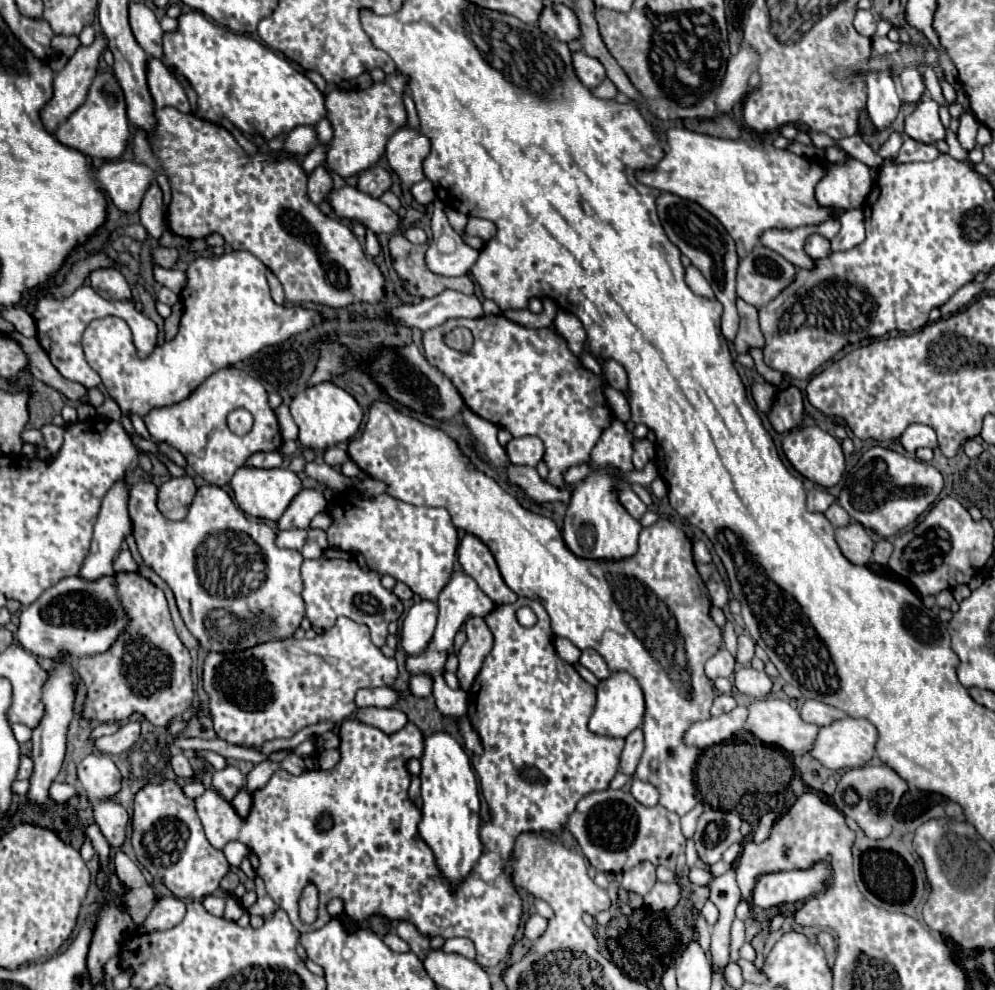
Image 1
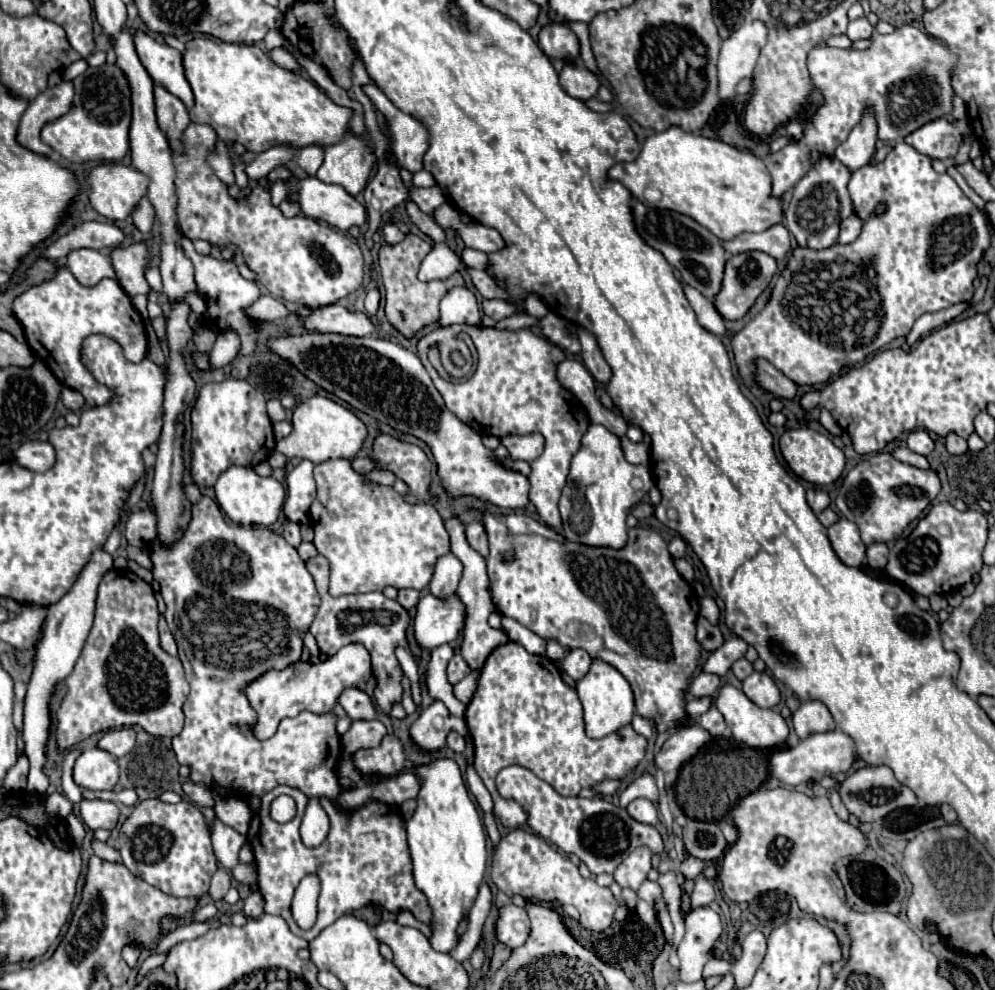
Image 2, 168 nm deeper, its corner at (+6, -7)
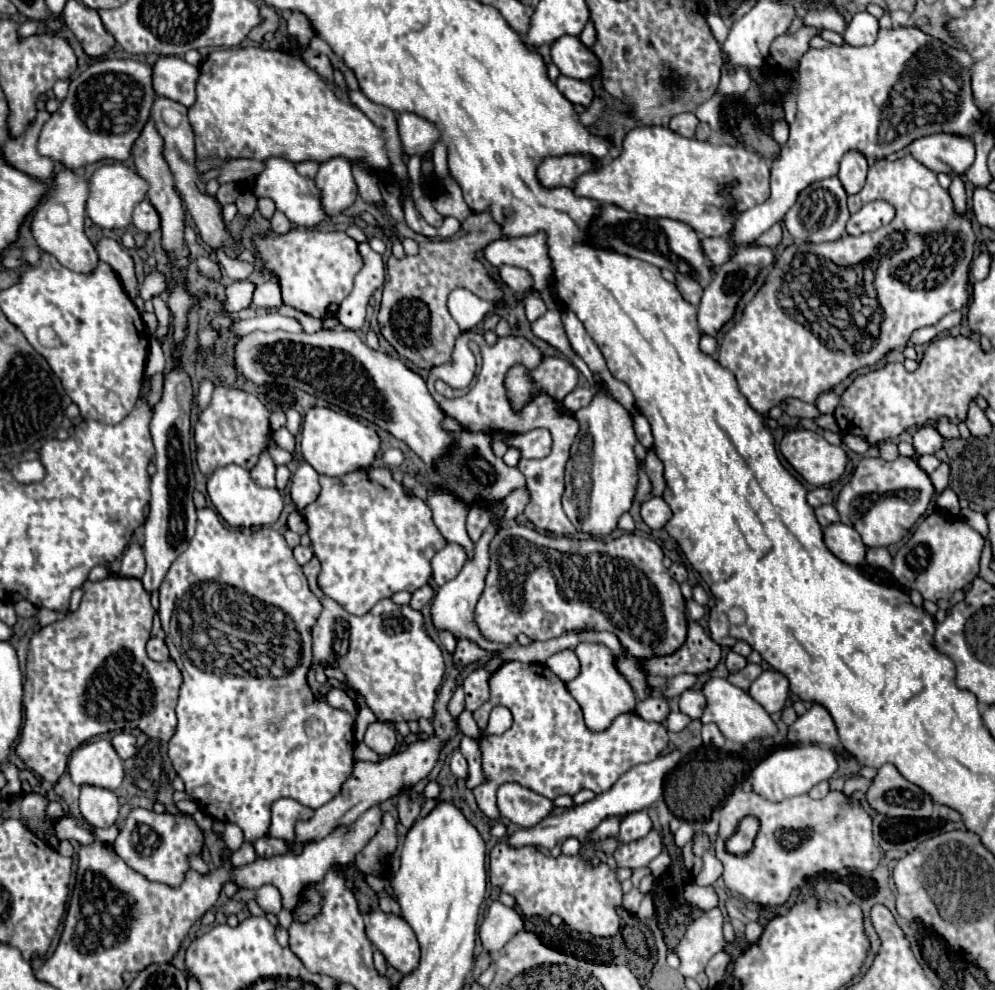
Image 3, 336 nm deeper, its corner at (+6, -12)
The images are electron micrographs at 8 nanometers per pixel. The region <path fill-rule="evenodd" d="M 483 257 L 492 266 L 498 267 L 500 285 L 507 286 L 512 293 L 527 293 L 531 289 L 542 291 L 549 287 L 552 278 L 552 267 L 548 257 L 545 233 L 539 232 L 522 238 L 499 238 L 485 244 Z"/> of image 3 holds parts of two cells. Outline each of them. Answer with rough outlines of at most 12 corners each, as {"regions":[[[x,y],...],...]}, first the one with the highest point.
{"regions":[[[545,233],[492,240],[482,254],[532,275],[535,290],[553,271]],[[502,264],[500,285],[512,293],[533,289],[532,275],[523,268]]]}

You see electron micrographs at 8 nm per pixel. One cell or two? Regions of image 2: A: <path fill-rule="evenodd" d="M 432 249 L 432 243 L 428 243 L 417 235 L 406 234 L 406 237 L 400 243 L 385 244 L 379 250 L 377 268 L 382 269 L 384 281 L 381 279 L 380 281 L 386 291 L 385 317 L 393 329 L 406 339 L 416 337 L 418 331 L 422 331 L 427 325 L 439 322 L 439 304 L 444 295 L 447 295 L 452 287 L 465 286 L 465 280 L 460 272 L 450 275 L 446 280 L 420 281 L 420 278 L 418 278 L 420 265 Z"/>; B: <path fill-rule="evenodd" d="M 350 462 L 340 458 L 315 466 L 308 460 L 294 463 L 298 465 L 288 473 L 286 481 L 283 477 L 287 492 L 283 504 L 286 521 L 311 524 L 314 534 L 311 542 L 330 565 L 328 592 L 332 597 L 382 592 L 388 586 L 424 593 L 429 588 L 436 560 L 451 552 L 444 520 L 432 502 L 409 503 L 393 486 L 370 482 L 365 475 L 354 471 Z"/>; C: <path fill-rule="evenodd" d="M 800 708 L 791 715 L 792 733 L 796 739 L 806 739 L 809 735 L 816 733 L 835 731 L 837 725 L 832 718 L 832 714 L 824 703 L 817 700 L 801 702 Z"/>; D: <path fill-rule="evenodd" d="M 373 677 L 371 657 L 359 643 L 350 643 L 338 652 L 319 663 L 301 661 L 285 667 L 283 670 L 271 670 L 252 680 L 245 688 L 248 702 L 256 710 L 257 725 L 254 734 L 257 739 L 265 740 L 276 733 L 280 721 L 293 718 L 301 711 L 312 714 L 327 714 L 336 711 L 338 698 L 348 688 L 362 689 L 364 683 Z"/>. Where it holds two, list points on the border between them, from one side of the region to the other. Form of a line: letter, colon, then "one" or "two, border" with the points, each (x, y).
A: one
B: two, border (314, 466), (312, 473), (316, 485), (316, 495), (309, 507), (308, 522)
C: one
D: one

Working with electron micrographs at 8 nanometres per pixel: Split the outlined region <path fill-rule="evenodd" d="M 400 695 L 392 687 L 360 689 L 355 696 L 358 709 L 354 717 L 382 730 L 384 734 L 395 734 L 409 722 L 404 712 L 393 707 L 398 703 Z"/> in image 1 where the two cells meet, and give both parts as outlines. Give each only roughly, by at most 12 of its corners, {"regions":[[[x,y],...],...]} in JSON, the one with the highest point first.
{"regions":[[[392,687],[360,689],[359,708],[391,708],[401,693]],[[359,708],[355,718],[384,734],[408,724],[404,712],[391,708]]]}

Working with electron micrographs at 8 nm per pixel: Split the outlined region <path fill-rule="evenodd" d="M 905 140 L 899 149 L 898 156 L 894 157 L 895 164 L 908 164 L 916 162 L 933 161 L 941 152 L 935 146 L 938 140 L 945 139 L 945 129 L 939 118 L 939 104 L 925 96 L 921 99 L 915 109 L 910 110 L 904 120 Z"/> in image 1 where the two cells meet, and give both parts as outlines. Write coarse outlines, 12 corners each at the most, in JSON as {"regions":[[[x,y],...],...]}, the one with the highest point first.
{"regions":[[[925,96],[904,120],[905,136],[945,139],[939,104]],[[905,136],[895,164],[933,161],[941,152]]]}

